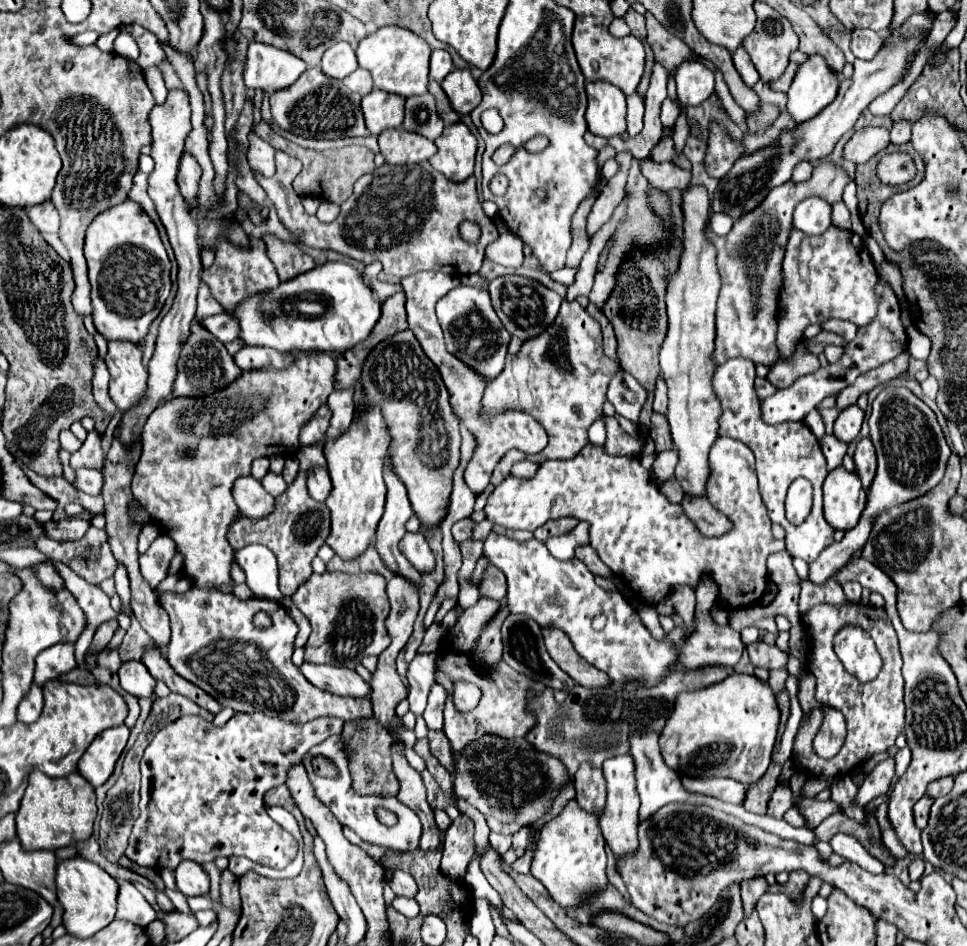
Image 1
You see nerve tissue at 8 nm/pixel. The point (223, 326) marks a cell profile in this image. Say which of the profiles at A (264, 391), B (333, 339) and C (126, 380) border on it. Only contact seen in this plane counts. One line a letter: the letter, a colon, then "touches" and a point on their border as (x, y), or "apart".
A: apart
B: touches (237, 323)
C: apart

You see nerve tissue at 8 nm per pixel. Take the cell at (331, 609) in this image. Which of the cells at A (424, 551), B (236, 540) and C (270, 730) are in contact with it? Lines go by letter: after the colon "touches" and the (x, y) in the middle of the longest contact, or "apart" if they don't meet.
A: apart
B: touches (301, 584)
C: apart

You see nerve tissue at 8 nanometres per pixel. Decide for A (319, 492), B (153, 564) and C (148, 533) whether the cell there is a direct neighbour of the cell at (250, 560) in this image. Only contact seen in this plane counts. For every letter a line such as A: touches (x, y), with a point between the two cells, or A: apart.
A: apart
B: apart
C: apart

